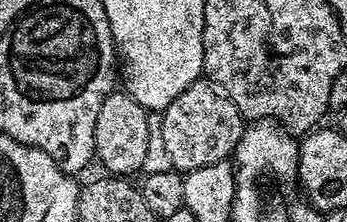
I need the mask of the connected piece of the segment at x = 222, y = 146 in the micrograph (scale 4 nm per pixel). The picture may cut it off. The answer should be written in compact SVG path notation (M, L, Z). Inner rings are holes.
M204 77L197 79L190 89L178 93L162 113L163 144L173 168L181 173L225 162L235 152L245 126L246 120L238 105Z

